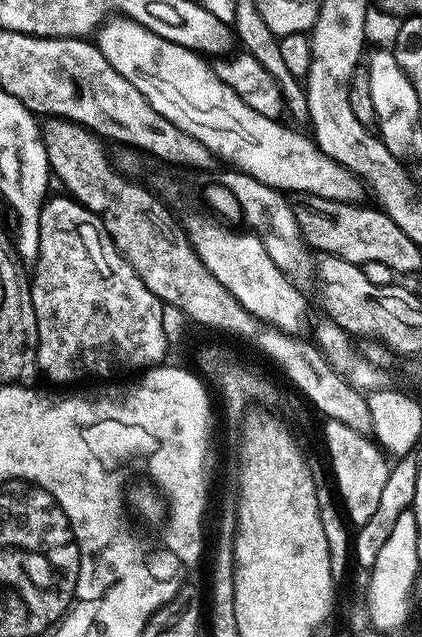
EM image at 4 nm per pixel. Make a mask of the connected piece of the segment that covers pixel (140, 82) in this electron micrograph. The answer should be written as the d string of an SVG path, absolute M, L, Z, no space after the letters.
M113 18L104 23L97 32L98 48L108 59L110 66L117 70L126 81L131 82L148 100L149 106L164 115L174 126L179 127L185 134L191 135L208 148L212 156L223 159L224 165L232 169L251 175L265 186L273 187L284 194L299 192L317 198L329 198L337 202L353 204L362 201L365 196L363 181L354 176L344 164L339 164L333 158L329 158L316 146L314 139L308 135L302 136L294 127L285 128L278 124L275 116L257 114L257 110L245 106L229 86L225 86L213 71L210 63L206 64L200 53L192 48L177 46L177 42L169 42L151 30L145 30L140 24L129 19Z

